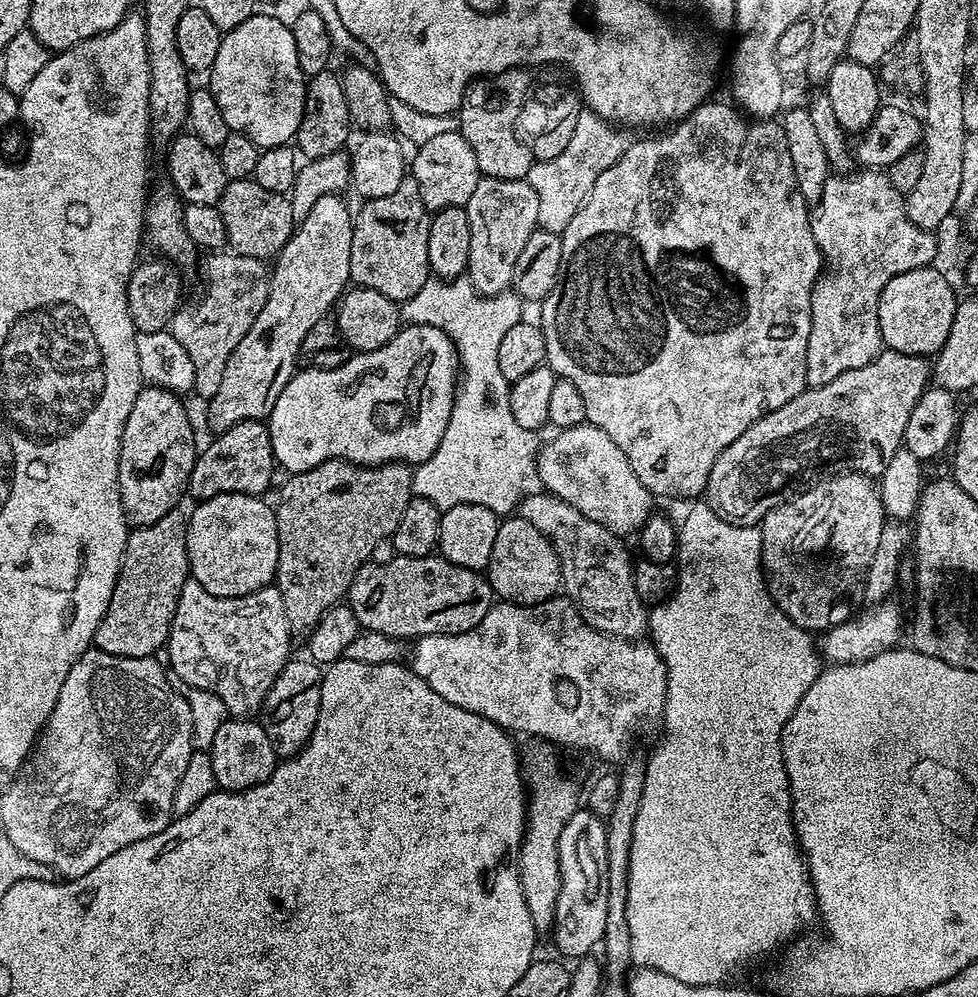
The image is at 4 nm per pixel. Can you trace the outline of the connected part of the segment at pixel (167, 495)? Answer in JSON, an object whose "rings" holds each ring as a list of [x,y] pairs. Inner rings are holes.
{"rings":[[[141,387],[138,398],[134,398],[134,410],[130,410],[130,418],[126,418],[126,430],[122,430],[122,446],[120,447],[120,465],[118,466],[118,482],[124,514],[129,525],[141,528],[158,522],[166,514],[170,514],[179,504],[180,495],[185,495],[188,479],[196,465],[198,444],[192,433],[192,420],[184,409],[179,395],[165,388]]]}

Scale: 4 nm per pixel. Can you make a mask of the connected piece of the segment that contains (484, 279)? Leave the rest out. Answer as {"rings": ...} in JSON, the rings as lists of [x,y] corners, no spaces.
{"rings":[[[484,176],[478,182],[478,186],[474,186],[474,194],[470,194],[466,207],[470,218],[470,258],[466,280],[484,295],[481,297],[499,297],[496,296],[499,292],[512,288],[512,271],[518,262],[518,254],[522,254],[522,246],[530,242],[530,234],[538,230],[538,194],[534,194],[527,179],[511,180]]]}

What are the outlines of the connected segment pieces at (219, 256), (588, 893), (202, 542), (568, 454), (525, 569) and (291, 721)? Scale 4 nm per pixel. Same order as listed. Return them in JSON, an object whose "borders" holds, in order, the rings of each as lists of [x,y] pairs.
{"borders":[[[[221,250],[209,255],[208,289],[204,297],[193,308],[181,307],[174,314],[170,331],[178,343],[190,354],[190,362],[194,362],[194,392],[204,402],[218,394],[218,386],[226,371],[226,362],[230,362],[230,354],[234,354],[238,342],[246,338],[250,326],[254,326],[254,318],[262,314],[262,306],[266,306],[268,297],[268,281],[270,268],[265,261],[249,256],[240,256],[231,250]]],[[[577,810],[570,818],[570,822],[566,822],[566,826],[562,830],[562,838],[558,838],[558,858],[560,859],[560,893],[556,899],[556,913],[552,919],[552,930],[550,933],[551,939],[556,939],[556,948],[561,952],[559,955],[576,956],[575,958],[584,958],[589,955],[588,952],[592,947],[599,945],[604,938],[606,930],[606,902],[608,901],[608,882],[604,879],[606,874],[606,824],[601,817],[596,816],[593,812],[587,810]]],[[[231,492],[199,501],[186,520],[186,554],[191,579],[222,598],[245,596],[269,587],[278,566],[278,526],[267,499]]],[[[587,422],[557,431],[555,435],[541,447],[537,458],[543,487],[614,533],[639,533],[653,515],[654,497],[638,482],[638,474],[634,474],[634,466],[630,466],[626,454],[598,426]]],[[[518,514],[500,520],[486,575],[493,593],[509,604],[541,604],[561,591],[560,559],[552,541]]],[[[311,658],[303,659],[289,659],[278,674],[274,686],[270,686],[264,707],[258,713],[259,723],[266,730],[266,738],[270,738],[270,746],[274,746],[280,758],[301,752],[318,722],[318,710],[322,702],[322,668]]]]}

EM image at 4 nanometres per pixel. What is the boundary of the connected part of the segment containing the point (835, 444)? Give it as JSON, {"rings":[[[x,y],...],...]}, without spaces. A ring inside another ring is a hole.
{"rings":[[[881,350],[866,366],[846,370],[846,374],[838,374],[834,382],[826,382],[826,386],[805,388],[798,398],[754,422],[718,454],[718,462],[714,462],[708,479],[707,504],[726,522],[756,526],[770,510],[821,478],[839,476],[842,472],[879,478],[886,466],[890,466],[890,458],[903,445],[906,422],[910,422],[918,398],[922,398],[932,379],[933,365],[925,357]]]}

